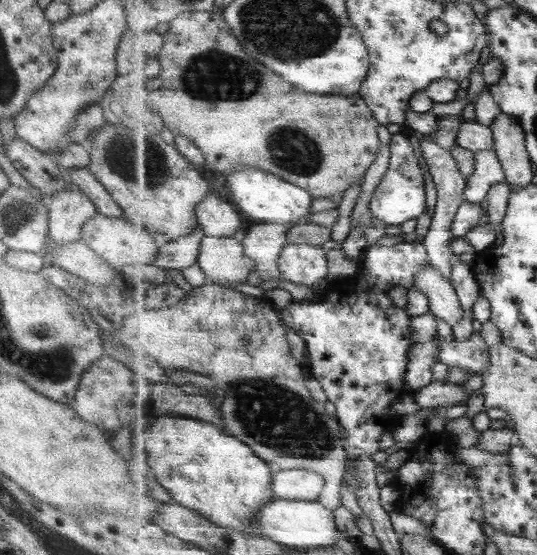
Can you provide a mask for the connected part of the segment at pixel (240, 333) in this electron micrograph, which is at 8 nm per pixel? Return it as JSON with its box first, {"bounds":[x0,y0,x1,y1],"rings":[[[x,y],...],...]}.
{"bounds":[113,281,348,511],"rings":[[[207,281],[202,287],[188,292],[183,304],[171,308],[150,309],[123,318],[121,329],[113,333],[115,344],[123,344],[132,353],[151,355],[161,368],[176,368],[209,377],[215,384],[218,407],[224,420],[223,429],[238,437],[263,460],[277,464],[280,470],[309,469],[322,474],[326,488],[319,499],[332,511],[342,504],[339,498],[341,482],[345,479],[348,451],[341,439],[338,417],[327,414],[324,404],[317,402],[301,376],[303,365],[294,357],[287,338],[287,324],[282,313],[266,298],[254,298],[231,288]]]}

